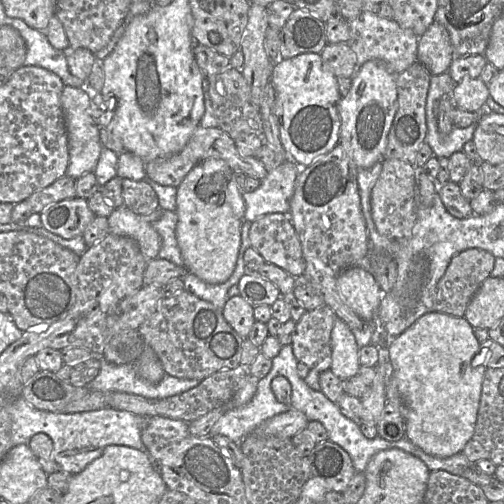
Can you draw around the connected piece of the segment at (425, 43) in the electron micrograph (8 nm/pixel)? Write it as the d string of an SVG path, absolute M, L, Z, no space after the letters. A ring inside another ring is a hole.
M434 21L419 37L417 60L431 75L448 72L454 59L454 51L446 28Z

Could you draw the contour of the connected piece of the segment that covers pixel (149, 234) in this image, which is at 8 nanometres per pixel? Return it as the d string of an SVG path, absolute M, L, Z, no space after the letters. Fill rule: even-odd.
M122 206L115 208L107 219L109 233L134 239L147 263L158 258L161 237L152 223L144 220L142 215Z

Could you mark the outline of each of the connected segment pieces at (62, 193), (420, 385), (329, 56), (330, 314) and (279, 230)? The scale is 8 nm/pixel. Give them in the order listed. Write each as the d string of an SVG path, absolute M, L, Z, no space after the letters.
M68 175L54 181L49 186L31 194L27 201L33 213L40 213L45 207L76 197L76 180Z
M434 311L422 315L391 341L388 350L393 376L403 403L405 437L425 453L448 458L462 452L465 444L472 438L480 404L483 377L487 369L483 364L472 365L479 348L480 343L475 336L474 327L465 317Z
M347 42L327 43L320 55L336 77L353 78L357 72L356 54Z
M328 305L306 311L296 322L292 340L298 362L312 370L324 372L332 361L331 331L337 316Z
M269 213L251 222L249 240L266 262L294 277L303 275L306 261L288 214Z

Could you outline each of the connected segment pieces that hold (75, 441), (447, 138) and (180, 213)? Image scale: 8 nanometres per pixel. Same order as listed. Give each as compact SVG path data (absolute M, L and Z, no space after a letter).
M20 397L11 406L12 440L10 450L19 444L29 444L37 433L44 433L53 442L53 458L60 471L72 475L83 471L93 460L101 456L108 445L122 445L147 451L141 439L141 433L151 416L142 416L114 408L103 408L79 413L53 413L41 411Z
M439 107L436 117L434 109L426 110L427 134L425 142L431 147L434 155L437 156L438 158L441 157L450 158L453 153L462 151L464 144L473 139L476 123L471 124L470 126L465 128L453 128L448 135L442 135L438 130L438 115Z
M208 158L193 167L177 188L176 239L187 272L209 284L227 281L236 266L241 246L245 202L226 161Z

